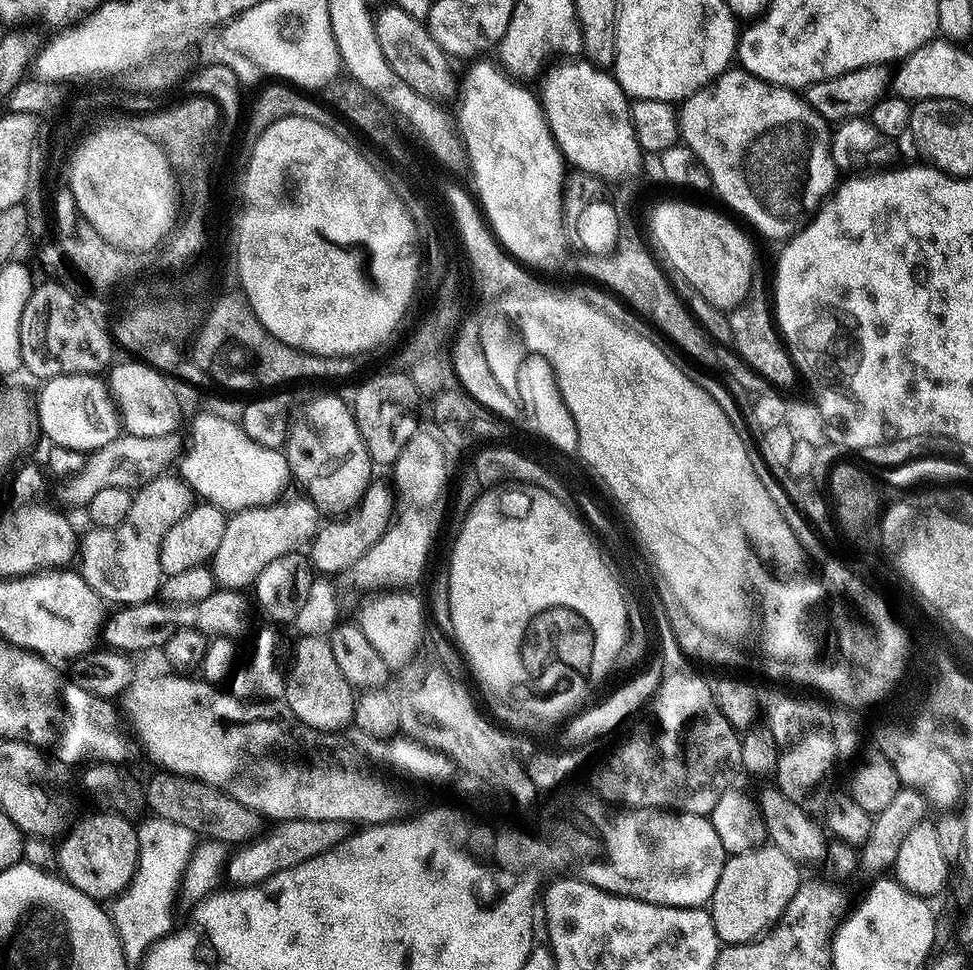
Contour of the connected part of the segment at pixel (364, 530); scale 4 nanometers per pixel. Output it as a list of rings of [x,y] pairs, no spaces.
[[[379,482],[369,484],[366,494],[351,512],[341,515],[339,518],[329,519],[332,521],[328,525],[325,523],[311,537],[313,540],[310,563],[317,573],[344,572],[347,568],[349,571],[368,553],[370,546],[374,546],[374,542],[378,542],[378,538],[382,538],[382,534],[392,523],[394,515],[394,492],[387,483],[384,484],[379,484]]]

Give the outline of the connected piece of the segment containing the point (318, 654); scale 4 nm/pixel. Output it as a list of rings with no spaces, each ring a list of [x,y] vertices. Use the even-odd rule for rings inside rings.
[[[301,635],[297,640],[296,649],[292,652],[292,669],[289,667],[286,672],[283,703],[301,724],[317,732],[339,733],[346,729],[347,724],[353,723],[357,693],[338,668],[331,639],[323,635]]]

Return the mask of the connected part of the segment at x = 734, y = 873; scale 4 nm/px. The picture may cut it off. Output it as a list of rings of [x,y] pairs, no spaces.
[[[761,846],[737,856],[729,855],[725,859],[722,878],[718,878],[710,901],[712,921],[721,945],[750,944],[767,933],[802,887],[796,867],[797,861],[771,846]]]

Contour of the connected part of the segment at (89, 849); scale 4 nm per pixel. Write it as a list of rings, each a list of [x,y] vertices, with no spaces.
[[[96,812],[93,816],[82,817],[68,830],[56,849],[59,875],[97,902],[108,902],[119,896],[129,886],[139,866],[137,825],[116,812]]]

